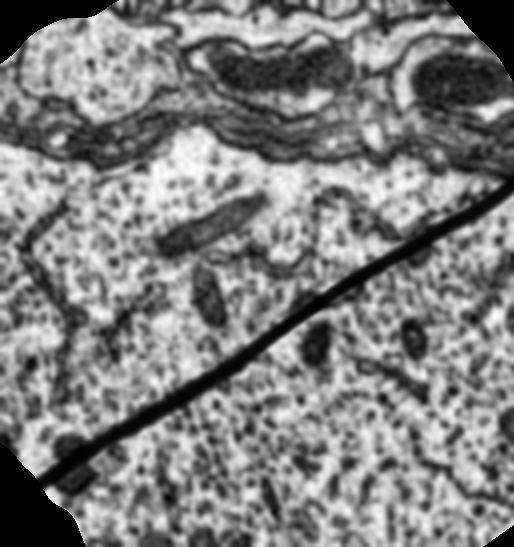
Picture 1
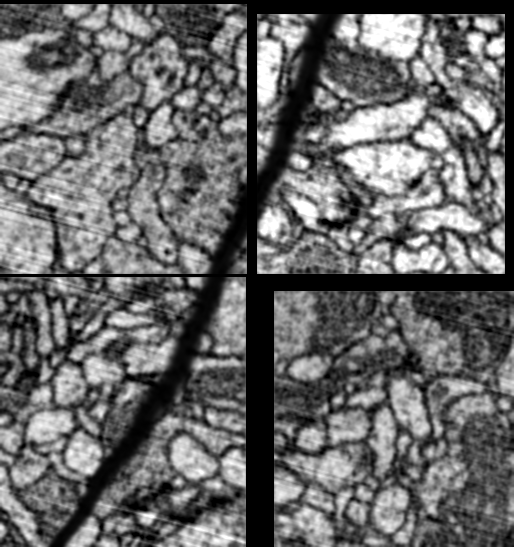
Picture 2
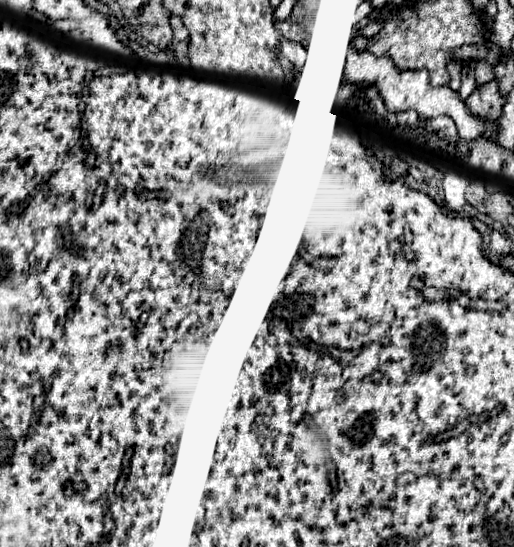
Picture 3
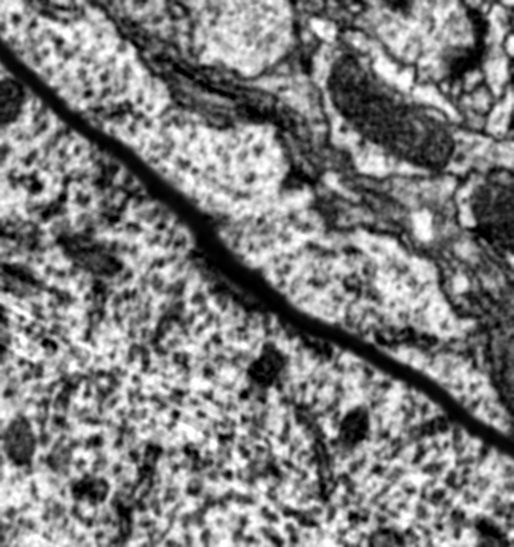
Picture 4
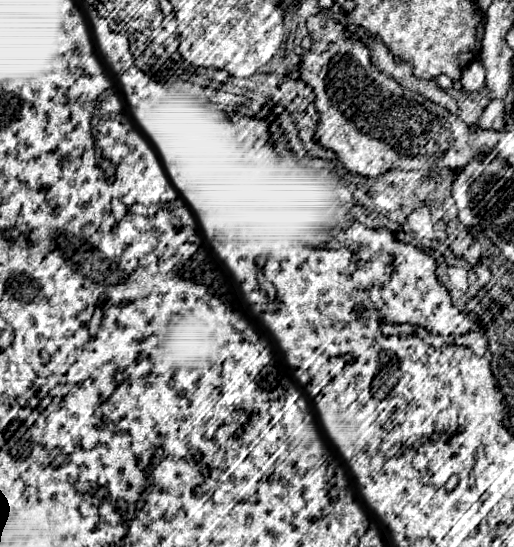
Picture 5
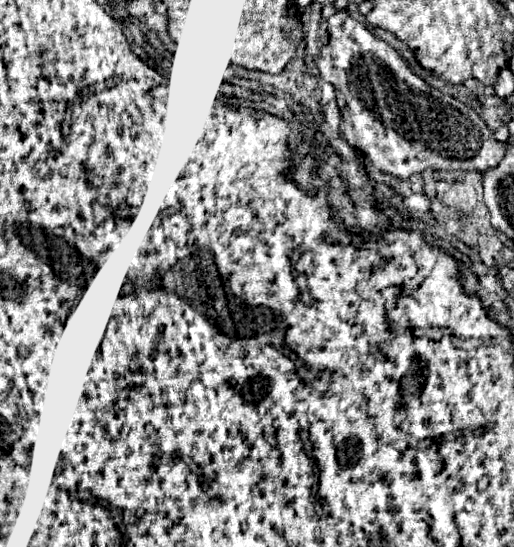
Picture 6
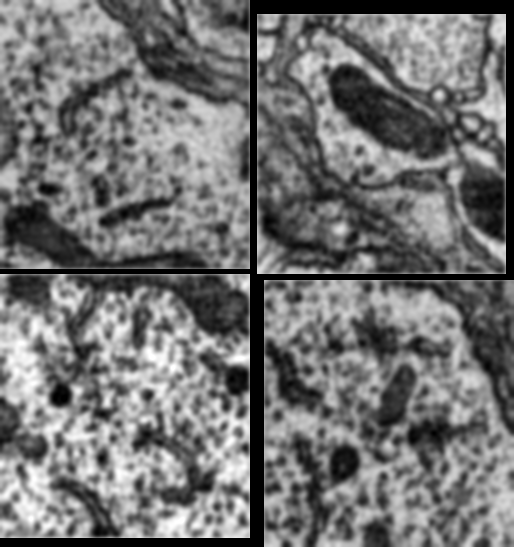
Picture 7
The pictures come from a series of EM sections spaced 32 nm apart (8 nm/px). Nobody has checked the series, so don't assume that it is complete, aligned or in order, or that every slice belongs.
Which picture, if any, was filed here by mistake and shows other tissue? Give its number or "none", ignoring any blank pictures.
2

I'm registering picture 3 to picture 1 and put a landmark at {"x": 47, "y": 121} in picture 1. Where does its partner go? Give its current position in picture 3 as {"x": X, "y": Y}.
{"x": 164, "y": 37}

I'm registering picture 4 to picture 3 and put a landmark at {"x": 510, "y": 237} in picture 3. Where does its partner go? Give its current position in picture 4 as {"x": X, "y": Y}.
{"x": 474, "y": 275}

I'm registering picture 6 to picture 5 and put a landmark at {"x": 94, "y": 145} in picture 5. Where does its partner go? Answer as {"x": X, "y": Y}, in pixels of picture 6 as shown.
{"x": 67, "y": 148}

